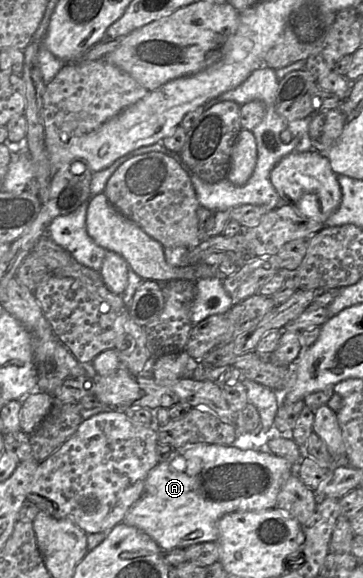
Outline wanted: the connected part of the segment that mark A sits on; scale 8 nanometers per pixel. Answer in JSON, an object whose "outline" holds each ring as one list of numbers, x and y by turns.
{"outline":[[189,445,172,450,166,461,157,463,146,479,142,496,122,523,142,530,166,551,217,542,217,523,224,515,276,507,277,495,292,473,294,465,289,460,267,450]]}

